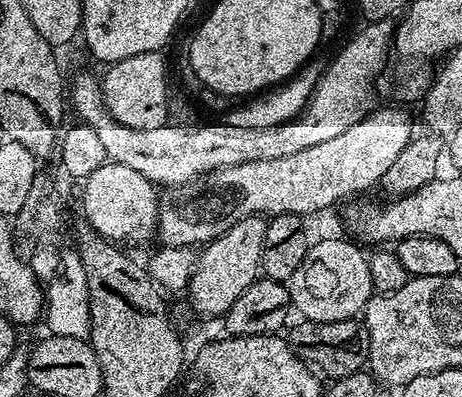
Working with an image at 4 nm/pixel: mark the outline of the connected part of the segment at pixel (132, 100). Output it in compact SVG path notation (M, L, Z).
M161 51L136 54L132 58L124 58L120 62L109 65L105 69L106 77L101 77L102 97L106 99L106 109L124 126L132 126L136 130L156 130L161 124L167 123L166 102L168 87L166 88L166 60Z

